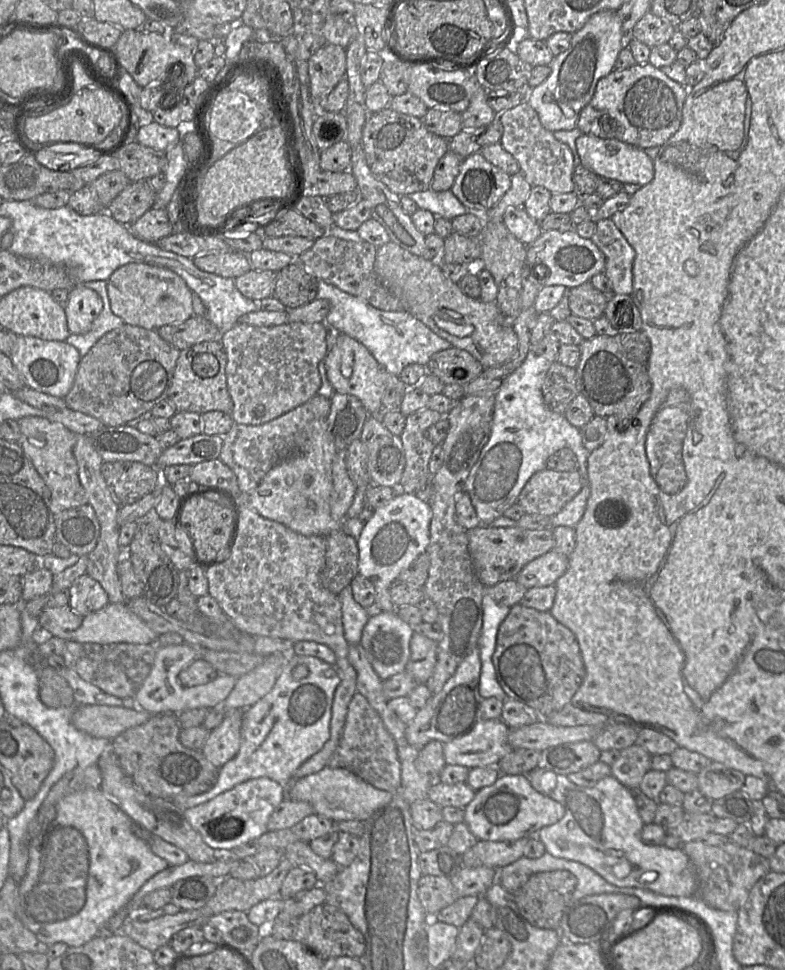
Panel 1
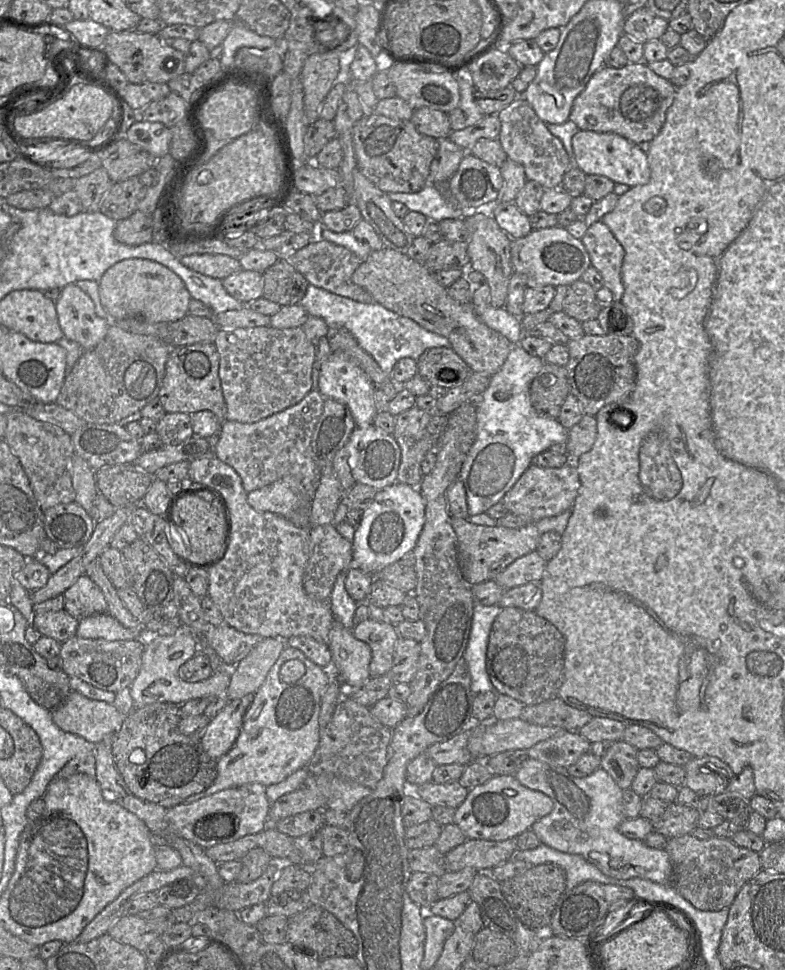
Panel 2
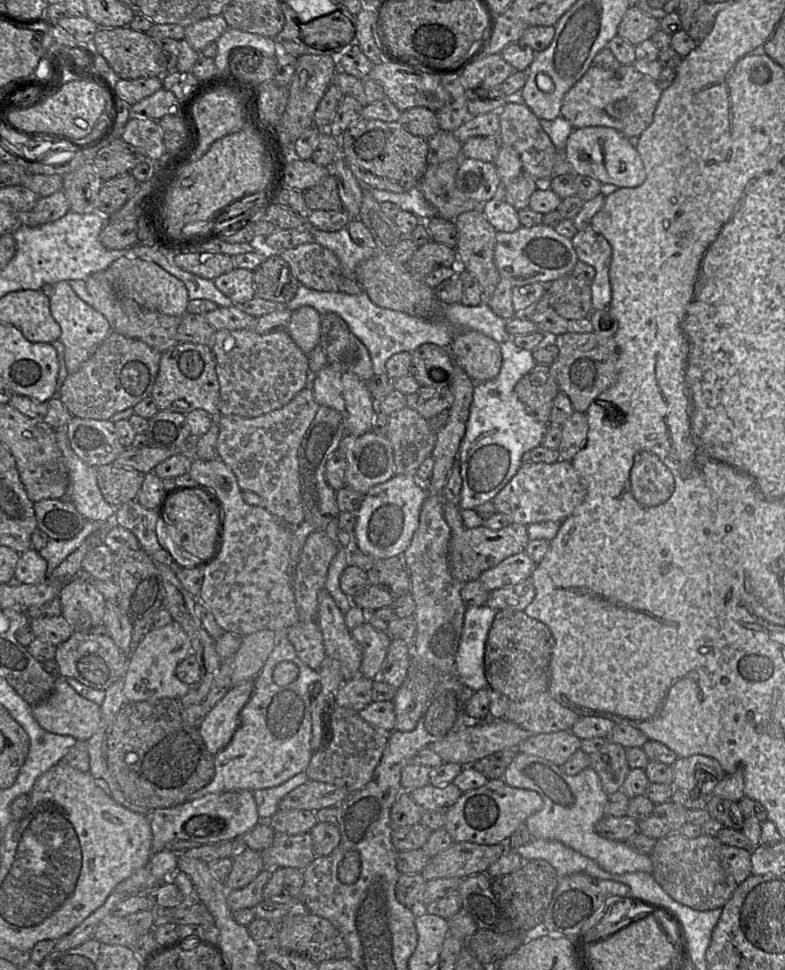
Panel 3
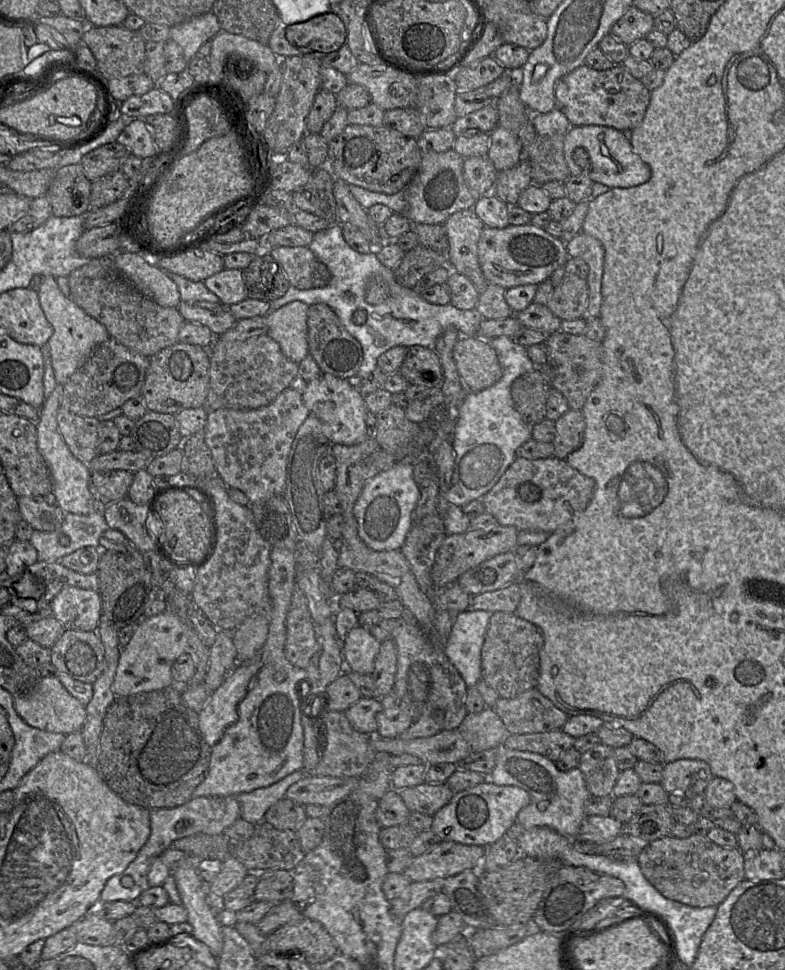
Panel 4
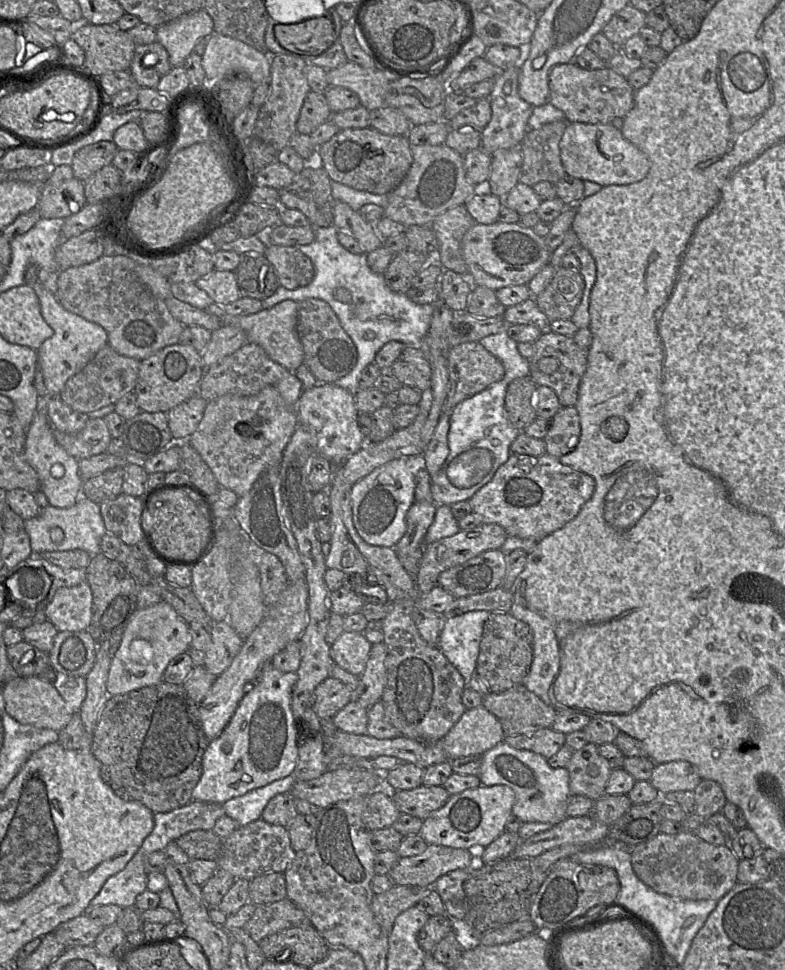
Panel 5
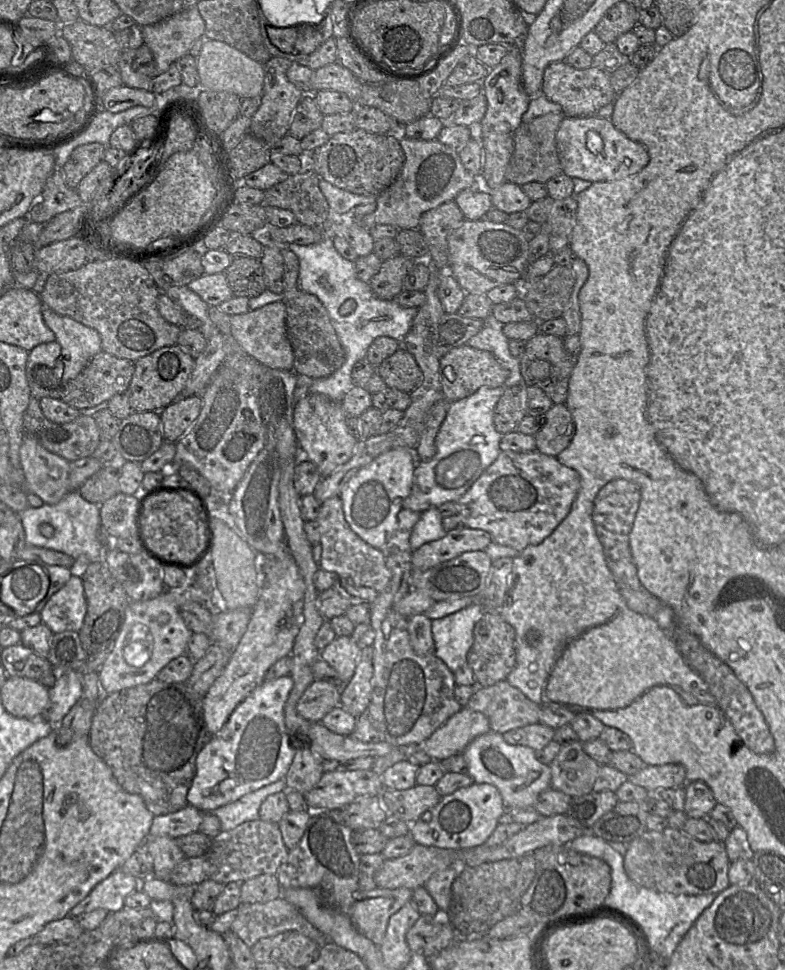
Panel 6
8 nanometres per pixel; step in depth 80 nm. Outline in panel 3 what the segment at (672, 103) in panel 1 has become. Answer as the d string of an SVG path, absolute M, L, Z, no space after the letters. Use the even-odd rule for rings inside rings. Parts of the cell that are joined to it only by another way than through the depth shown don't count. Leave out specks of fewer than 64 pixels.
M631 64L616 69L591 65L564 95L560 112L574 128L611 127L627 138L639 137L652 123L661 93L656 80L642 74Z

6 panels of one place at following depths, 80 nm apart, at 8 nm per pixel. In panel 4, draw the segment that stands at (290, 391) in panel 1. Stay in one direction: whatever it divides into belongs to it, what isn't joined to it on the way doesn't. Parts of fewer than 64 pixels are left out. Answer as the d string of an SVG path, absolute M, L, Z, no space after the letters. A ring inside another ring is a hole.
M268 335L245 341L226 342L215 338L210 351L207 412L221 408L252 410L270 404L298 377L298 364L287 359L279 344Z

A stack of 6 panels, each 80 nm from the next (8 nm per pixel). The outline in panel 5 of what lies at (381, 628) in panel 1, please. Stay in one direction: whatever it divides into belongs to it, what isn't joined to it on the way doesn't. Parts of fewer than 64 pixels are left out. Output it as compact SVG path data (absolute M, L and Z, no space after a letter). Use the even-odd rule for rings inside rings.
M344 632L330 647L330 656L334 663L347 672L360 676L369 658L372 644L364 634Z

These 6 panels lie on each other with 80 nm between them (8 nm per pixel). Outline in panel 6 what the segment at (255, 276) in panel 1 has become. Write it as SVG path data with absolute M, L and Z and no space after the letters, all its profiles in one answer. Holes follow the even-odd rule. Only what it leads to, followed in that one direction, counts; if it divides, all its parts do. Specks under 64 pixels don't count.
M224 273L204 274L187 285L209 306L218 306L233 298Z

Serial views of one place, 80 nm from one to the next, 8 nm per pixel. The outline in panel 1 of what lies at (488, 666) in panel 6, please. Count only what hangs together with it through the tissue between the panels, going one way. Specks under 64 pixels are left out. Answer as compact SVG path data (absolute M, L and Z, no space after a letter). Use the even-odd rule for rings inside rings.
M520 603L511 607L509 614L499 626L492 662L497 681L506 695L512 700L531 707L542 717L559 711L569 704L586 675L584 661L574 633L558 622L549 611L538 611Z

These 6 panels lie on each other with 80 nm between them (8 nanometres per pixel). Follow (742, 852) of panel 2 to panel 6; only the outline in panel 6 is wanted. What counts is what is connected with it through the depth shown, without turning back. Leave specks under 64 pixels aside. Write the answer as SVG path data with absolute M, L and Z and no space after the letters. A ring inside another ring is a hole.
M669 827L662 831L646 831L634 839L623 861L624 871L633 882L674 895L719 894L730 886L730 864L722 842L703 842Z

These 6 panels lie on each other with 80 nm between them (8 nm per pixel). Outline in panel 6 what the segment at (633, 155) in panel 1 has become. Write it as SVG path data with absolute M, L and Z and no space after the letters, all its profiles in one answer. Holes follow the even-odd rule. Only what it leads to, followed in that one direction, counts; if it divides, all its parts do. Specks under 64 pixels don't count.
M565 117L557 130L556 141L563 172L592 183L625 179L639 173L650 160L646 147L629 139L609 118Z

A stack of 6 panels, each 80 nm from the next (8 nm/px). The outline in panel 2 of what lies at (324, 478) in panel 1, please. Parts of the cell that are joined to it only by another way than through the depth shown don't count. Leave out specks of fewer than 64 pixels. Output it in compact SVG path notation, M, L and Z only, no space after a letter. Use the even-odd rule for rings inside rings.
M287 476L247 494L247 501L257 511L279 515L297 528L309 528L310 510L315 496L313 485L303 485Z

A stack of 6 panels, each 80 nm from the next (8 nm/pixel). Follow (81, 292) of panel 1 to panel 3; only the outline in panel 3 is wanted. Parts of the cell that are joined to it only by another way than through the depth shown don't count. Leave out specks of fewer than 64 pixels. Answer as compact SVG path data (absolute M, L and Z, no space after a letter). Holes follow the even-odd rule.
M67 281L53 284L53 293L49 300L51 314L61 328L59 340L65 348L65 366L68 374L72 374L84 364L109 335L111 327L101 313L77 296Z

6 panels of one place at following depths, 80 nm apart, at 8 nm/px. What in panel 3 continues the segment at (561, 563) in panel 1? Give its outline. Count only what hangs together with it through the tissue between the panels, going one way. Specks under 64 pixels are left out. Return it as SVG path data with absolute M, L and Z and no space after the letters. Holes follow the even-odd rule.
M525 553L512 555L497 566L485 570L478 580L488 591L512 587L529 579L537 564Z

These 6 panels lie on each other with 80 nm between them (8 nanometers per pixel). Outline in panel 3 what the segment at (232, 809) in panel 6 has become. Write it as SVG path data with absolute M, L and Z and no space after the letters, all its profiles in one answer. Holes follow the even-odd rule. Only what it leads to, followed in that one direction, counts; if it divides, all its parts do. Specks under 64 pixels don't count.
M303 771L278 786L253 791L260 821L262 819L270 819L278 810L278 804L282 798L290 791L309 780L306 772Z

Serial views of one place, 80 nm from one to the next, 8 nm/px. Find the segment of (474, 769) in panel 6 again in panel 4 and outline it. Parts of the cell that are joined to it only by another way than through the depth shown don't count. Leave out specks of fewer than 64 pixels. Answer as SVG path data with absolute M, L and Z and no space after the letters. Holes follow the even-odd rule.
M504 745L500 746L496 766L487 780L500 786L517 786L528 792L531 801L517 815L517 821L525 830L545 826L571 839L577 837L581 823L587 817L587 802L595 797L588 791L584 776L577 767L563 772L538 753L512 750Z

